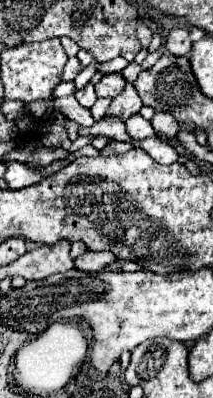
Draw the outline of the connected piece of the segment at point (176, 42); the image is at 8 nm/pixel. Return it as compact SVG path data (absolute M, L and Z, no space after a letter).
M172 29L166 37L166 49L172 55L190 55L192 51L192 41L190 41L190 31L188 29Z

